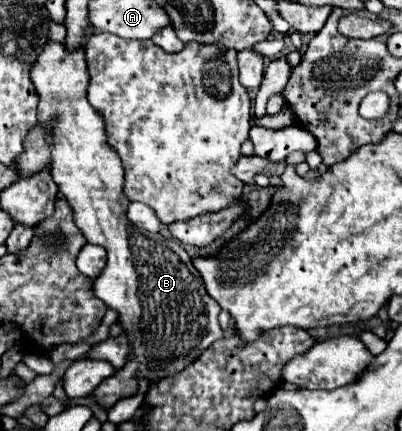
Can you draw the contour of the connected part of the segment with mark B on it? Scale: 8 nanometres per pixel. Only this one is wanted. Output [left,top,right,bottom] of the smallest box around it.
[31,42,223,408]

